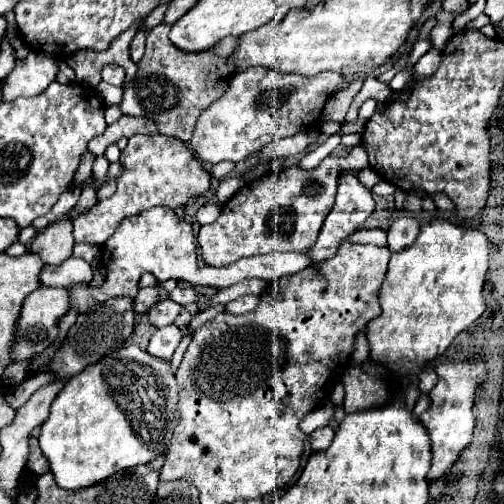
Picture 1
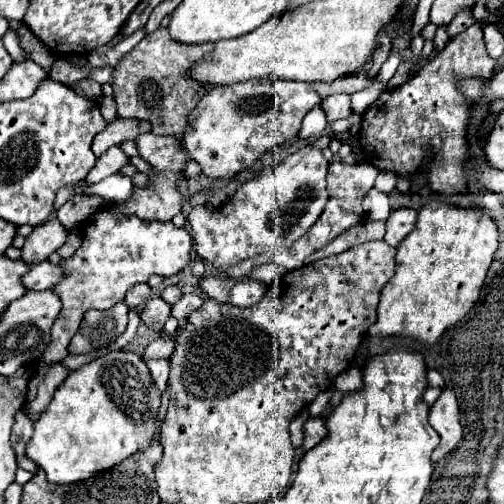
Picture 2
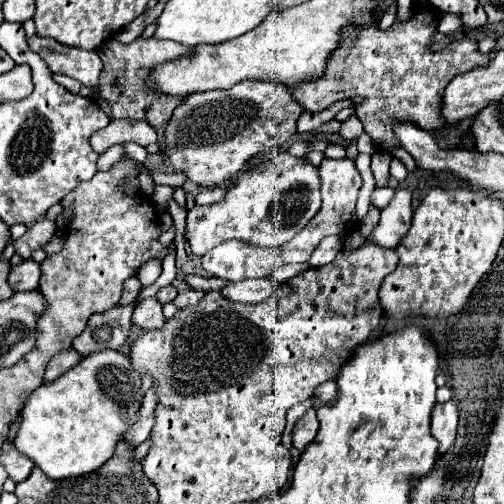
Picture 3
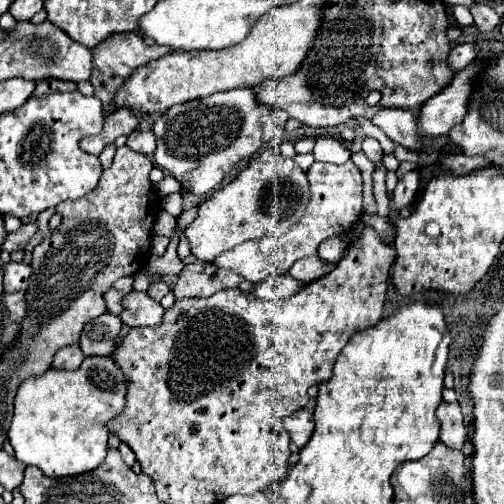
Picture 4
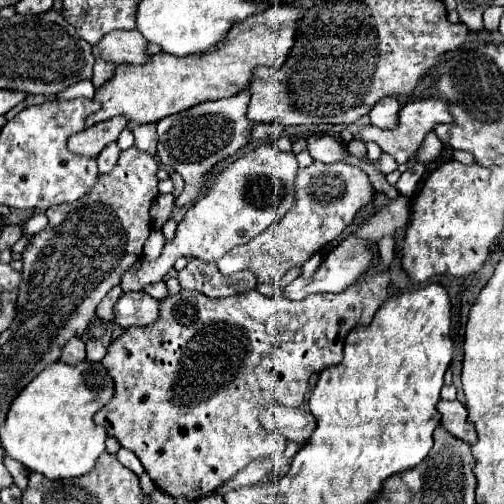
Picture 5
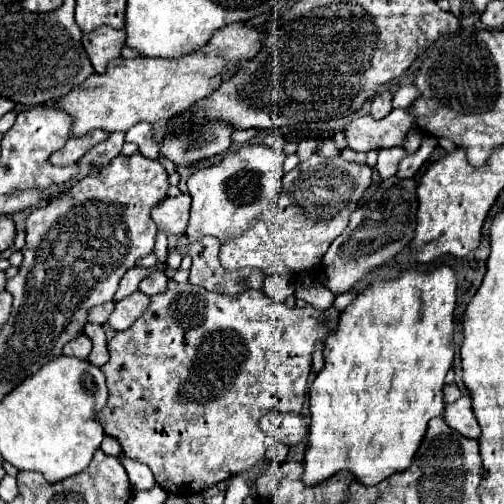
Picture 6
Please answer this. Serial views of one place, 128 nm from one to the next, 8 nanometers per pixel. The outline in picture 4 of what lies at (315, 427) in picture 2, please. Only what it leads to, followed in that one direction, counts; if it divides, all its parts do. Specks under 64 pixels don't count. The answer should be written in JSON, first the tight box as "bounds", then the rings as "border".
{"bounds":[284,408,314,448],"border":[[[302,408],[298,412],[294,412],[292,416],[284,418],[284,426],[292,438],[292,442],[298,446],[298,448],[304,448],[306,442],[310,440],[312,432],[314,432],[314,420],[312,420],[312,412]]]}

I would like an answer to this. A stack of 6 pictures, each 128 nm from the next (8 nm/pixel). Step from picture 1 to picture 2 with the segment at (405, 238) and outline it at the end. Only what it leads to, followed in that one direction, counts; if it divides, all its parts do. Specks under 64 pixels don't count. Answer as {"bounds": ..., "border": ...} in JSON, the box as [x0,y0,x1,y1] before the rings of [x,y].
{"bounds":[384,208,416,246],"border":[[[396,208],[396,210],[392,210],[388,220],[386,220],[386,236],[384,236],[384,240],[390,246],[398,246],[408,236],[408,232],[414,228],[414,222],[416,222],[416,210],[412,210],[412,208]]]}

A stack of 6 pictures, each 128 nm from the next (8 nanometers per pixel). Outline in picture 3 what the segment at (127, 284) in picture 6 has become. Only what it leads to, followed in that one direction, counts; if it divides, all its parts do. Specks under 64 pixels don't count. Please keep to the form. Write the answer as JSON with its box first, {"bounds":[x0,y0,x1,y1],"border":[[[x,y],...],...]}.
{"bounds":[186,152,320,256],"border":[[[278,152],[242,172],[220,202],[194,206],[186,218],[186,240],[194,256],[204,256],[224,240],[244,240],[258,246],[278,248],[300,232],[320,210],[318,170],[304,158]]]}

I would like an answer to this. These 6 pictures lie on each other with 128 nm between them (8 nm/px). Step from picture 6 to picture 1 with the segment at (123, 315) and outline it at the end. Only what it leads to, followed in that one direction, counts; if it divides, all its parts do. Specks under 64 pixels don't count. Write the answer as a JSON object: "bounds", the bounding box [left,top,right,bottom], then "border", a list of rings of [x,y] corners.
{"bounds":[146,300,182,328],"border":[[[160,300],[160,302],[156,302],[156,304],[146,312],[146,316],[148,316],[148,320],[150,320],[152,326],[162,328],[162,326],[172,324],[174,318],[180,314],[180,310],[182,310],[180,304],[172,302],[172,300]]]}

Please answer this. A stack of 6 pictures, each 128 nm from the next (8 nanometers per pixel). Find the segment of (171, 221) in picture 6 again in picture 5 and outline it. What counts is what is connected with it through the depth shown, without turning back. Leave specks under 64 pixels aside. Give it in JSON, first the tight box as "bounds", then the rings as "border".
{"bounds":[158,90,254,208],"border":[[[244,90],[230,98],[196,104],[184,112],[166,116],[158,122],[158,156],[164,166],[176,170],[186,180],[186,188],[176,198],[178,208],[198,198],[198,192],[204,186],[204,176],[212,170],[214,164],[236,154],[248,142],[250,128],[254,126],[246,118],[248,102],[250,94]]]}

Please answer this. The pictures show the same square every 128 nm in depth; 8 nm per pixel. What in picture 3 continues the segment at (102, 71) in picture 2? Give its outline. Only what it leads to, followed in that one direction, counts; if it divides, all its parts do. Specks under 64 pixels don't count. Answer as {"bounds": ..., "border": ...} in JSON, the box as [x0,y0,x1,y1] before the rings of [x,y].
{"bounds":[26,34,102,88],"border":[[[38,34],[28,36],[26,40],[30,50],[34,50],[48,64],[50,72],[70,76],[90,88],[98,84],[98,74],[102,72],[102,60],[94,50],[64,46],[56,40]]]}

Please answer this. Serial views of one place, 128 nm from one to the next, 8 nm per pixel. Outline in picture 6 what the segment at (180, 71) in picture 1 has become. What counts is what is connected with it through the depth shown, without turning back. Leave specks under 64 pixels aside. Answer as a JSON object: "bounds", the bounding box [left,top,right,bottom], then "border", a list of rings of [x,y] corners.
{"bounds":[82,26,124,74],"border":[[[100,26],[92,32],[82,34],[82,46],[94,70],[102,74],[106,70],[106,64],[120,56],[120,50],[124,46],[124,32],[110,26]]]}

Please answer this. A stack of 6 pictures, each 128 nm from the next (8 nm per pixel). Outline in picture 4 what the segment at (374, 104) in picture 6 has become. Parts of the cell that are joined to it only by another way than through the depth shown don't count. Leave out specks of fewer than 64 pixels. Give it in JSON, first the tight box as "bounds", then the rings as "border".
{"bounds":[372,108,416,148],"border":[[[380,108],[374,114],[372,124],[384,130],[392,142],[404,144],[404,148],[416,144],[416,116],[406,108]]]}

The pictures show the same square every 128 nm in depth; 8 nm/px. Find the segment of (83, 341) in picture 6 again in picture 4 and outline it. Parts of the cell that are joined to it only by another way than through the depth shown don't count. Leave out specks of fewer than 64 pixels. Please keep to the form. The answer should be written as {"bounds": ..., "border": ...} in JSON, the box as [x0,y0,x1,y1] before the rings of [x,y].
{"bounds":[52,344,84,370],"border":[[[78,344],[72,346],[64,346],[60,348],[60,352],[56,352],[52,368],[62,368],[62,370],[76,370],[80,364],[84,362],[84,354],[78,348]]]}

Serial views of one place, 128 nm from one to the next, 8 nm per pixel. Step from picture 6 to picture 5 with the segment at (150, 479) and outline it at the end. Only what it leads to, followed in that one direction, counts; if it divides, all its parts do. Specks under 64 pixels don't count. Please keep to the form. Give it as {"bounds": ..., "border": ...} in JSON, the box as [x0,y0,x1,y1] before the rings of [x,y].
{"bounds":[118,448,146,478],"border":[[[120,448],[120,450],[118,450],[118,460],[120,460],[128,470],[132,470],[138,478],[142,478],[142,474],[146,472],[144,466],[142,466],[142,462],[136,458],[136,454],[134,454],[134,452],[128,452],[126,448]]]}

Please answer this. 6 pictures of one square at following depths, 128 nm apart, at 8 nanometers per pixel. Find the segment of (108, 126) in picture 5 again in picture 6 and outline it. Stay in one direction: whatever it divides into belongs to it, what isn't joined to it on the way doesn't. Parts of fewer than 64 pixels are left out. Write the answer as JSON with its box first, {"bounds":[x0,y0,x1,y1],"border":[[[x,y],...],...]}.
{"bounds":[48,130,110,166],"border":[[[96,130],[96,132],[88,132],[80,138],[70,138],[58,152],[54,152],[48,162],[54,166],[70,166],[74,164],[80,156],[84,156],[84,152],[88,152],[92,146],[96,146],[98,142],[104,142],[110,134],[104,130]]]}

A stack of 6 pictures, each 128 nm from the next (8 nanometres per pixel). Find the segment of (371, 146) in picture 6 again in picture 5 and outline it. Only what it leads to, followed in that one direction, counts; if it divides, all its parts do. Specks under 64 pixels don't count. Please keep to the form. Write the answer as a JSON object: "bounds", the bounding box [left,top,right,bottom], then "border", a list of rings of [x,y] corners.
{"bounds":[360,98,452,164],"border":[[[440,98],[412,100],[412,102],[404,104],[402,110],[398,112],[398,122],[396,122],[394,128],[386,128],[386,130],[382,130],[382,128],[378,128],[378,126],[366,124],[366,126],[362,128],[362,132],[360,132],[360,140],[362,140],[364,144],[368,144],[368,142],[376,142],[376,144],[382,148],[382,152],[394,156],[398,164],[406,164],[408,158],[414,156],[416,150],[420,148],[424,136],[426,136],[436,124],[440,124],[440,122],[452,122],[452,116],[450,116],[448,106],[446,106],[444,100],[440,100]]]}

